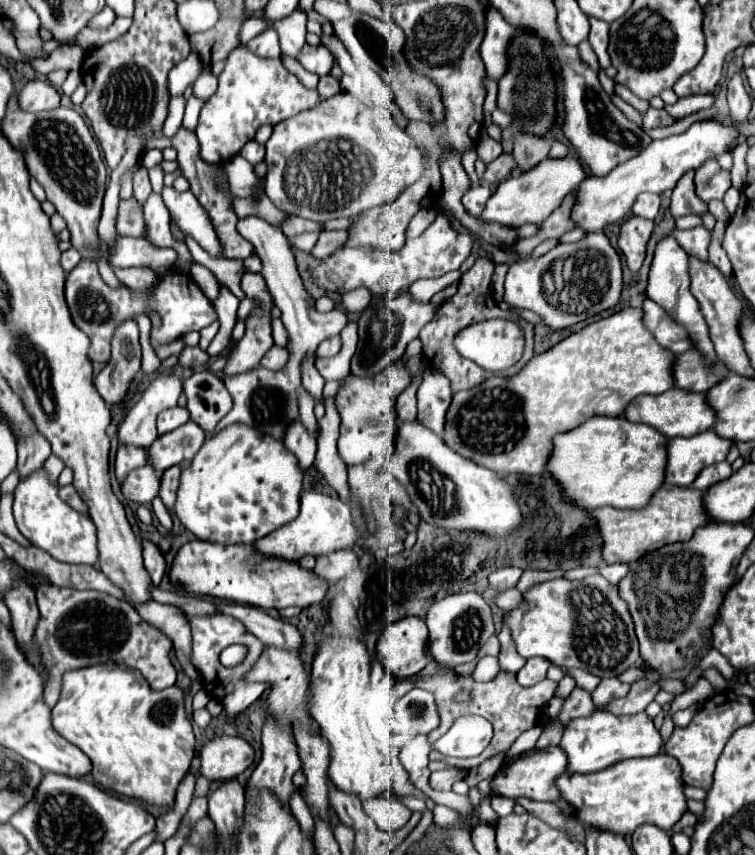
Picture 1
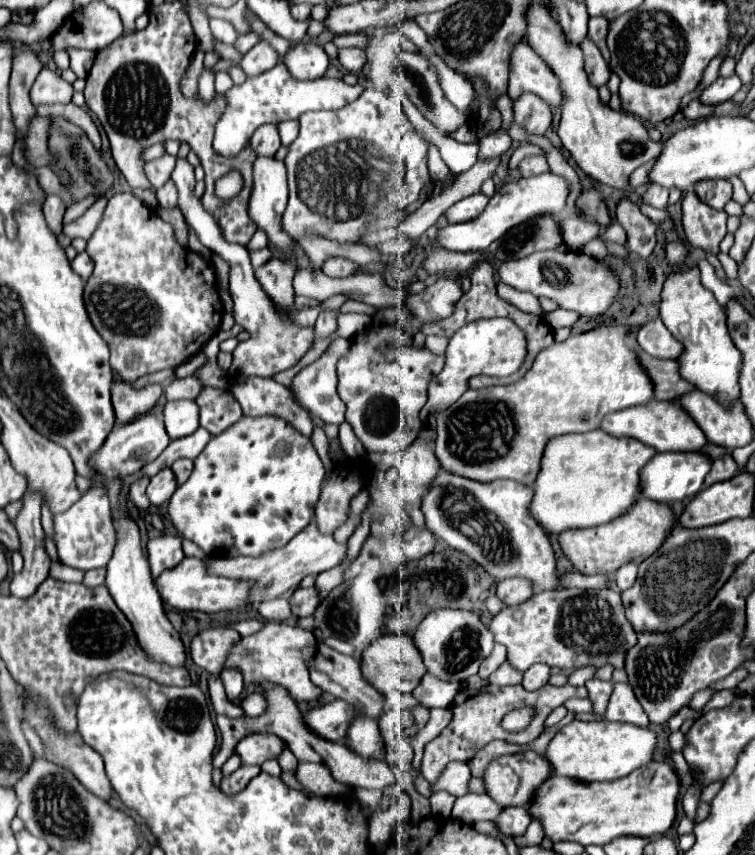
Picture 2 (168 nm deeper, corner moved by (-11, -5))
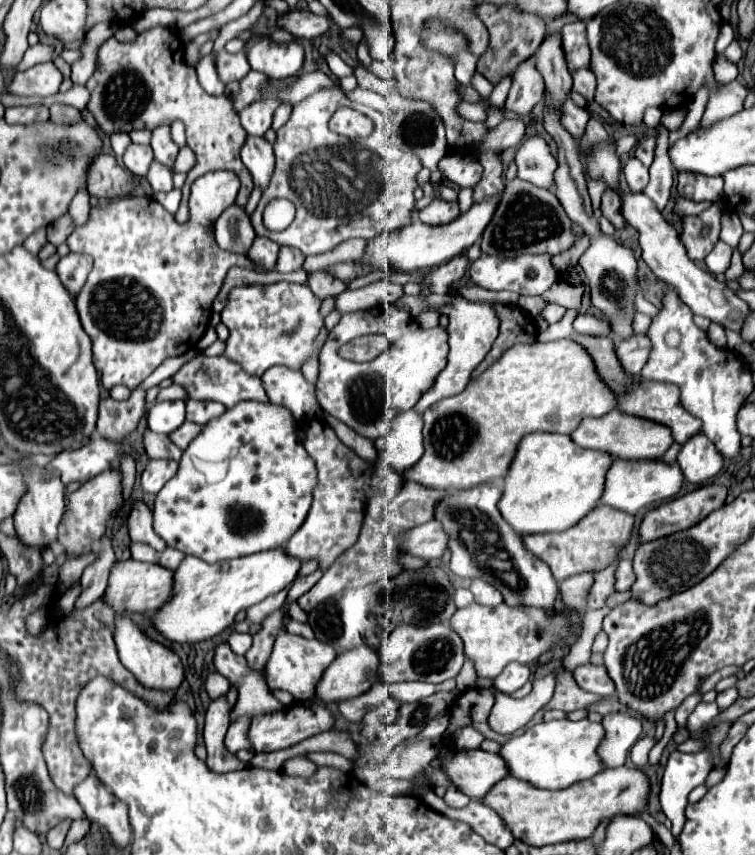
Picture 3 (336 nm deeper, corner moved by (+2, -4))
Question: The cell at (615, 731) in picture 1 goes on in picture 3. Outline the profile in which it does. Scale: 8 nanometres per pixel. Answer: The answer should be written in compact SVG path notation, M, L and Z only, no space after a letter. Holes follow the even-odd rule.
M587 719L547 721L533 725L521 737L507 741L499 755L507 761L513 777L529 781L541 789L565 789L577 781L591 779L605 769L605 763L597 753L603 739L605 731L601 723L591 723Z

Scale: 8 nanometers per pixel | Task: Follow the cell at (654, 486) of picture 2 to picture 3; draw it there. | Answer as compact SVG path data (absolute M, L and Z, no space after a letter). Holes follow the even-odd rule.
M615 459L611 471L607 473L607 487L601 503L611 505L615 509L623 509L627 513L637 513L655 501L671 499L681 491L683 471L677 463L665 463L661 459Z

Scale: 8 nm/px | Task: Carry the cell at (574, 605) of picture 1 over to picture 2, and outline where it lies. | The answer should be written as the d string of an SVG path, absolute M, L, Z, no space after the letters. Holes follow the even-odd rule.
M562 588L552 592L538 592L526 602L518 606L504 608L500 614L496 614L488 630L492 630L494 640L508 650L508 664L520 672L530 668L536 662L558 666L564 670L574 670L582 666L596 666L602 668L604 664L612 664L614 668L624 668L624 656L626 650L636 644L636 632L632 624L624 616L624 604L620 600L620 594L614 590L578 590L578 588Z

